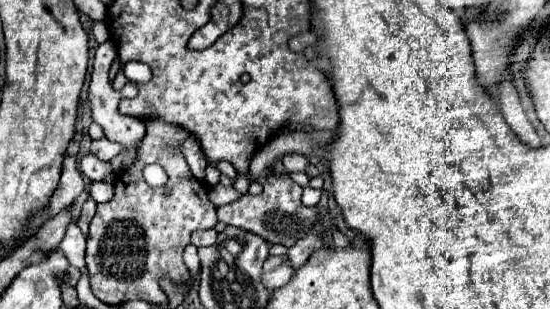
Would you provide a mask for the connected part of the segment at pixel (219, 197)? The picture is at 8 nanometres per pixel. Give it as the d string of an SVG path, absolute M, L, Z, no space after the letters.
M217 184L217 186L211 188L211 200L213 200L215 206L225 206L225 204L237 200L237 198L239 198L239 194L235 192L233 186L231 188L225 188L225 186Z

